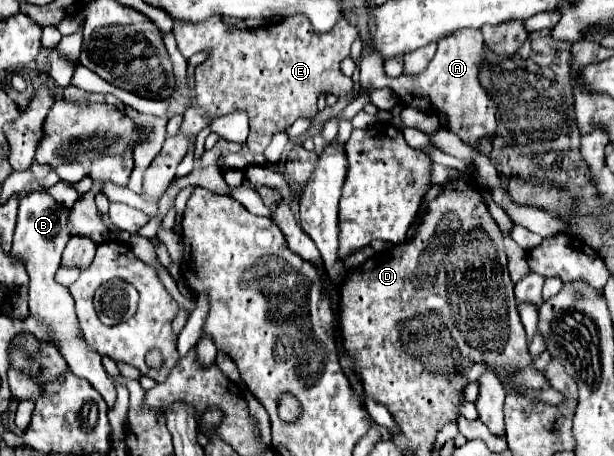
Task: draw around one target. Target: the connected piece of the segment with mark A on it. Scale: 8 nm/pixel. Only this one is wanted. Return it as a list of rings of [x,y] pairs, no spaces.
[[[464,29],[440,39],[438,51],[424,73],[400,75],[394,79],[384,73],[384,59],[372,47],[370,39],[366,39],[366,45],[370,47],[370,51],[360,61],[360,83],[372,83],[372,87],[390,87],[406,107],[446,113],[446,129],[456,133],[468,145],[476,145],[480,137],[492,135],[496,131],[496,103],[478,79],[480,63],[484,63],[484,43],[480,31]]]

